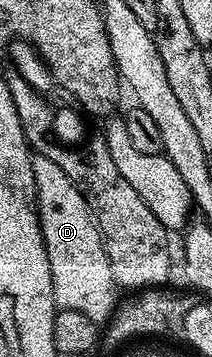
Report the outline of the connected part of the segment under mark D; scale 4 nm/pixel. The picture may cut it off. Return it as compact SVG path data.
M35 153L31 162L33 183L37 187L39 226L49 255L55 304L59 309L81 311L81 315L89 315L89 319L106 323L117 308L117 286L95 215L81 191L77 191L73 179L69 179L53 159L45 159L45 155Z

